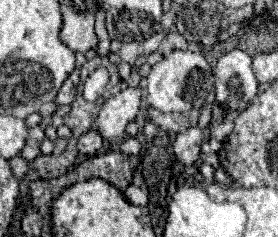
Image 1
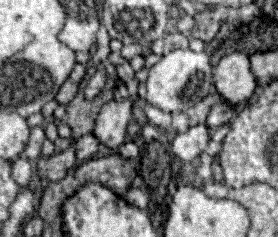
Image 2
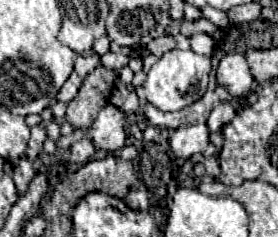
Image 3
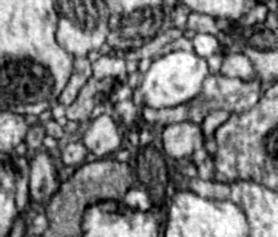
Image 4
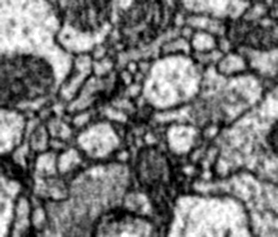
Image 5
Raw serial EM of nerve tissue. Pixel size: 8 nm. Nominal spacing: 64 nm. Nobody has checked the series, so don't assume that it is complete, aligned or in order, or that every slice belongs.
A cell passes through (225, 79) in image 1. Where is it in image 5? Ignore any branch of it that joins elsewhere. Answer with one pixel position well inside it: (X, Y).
(232, 63)

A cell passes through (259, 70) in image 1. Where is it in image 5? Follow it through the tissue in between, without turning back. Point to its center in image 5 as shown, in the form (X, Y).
(266, 62)

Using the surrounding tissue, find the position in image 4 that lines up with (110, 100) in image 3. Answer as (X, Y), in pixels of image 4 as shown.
(107, 102)

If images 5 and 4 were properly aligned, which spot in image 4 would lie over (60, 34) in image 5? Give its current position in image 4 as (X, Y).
(59, 33)

